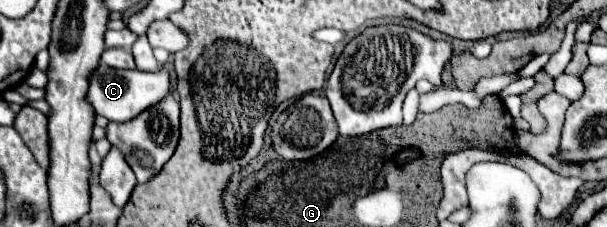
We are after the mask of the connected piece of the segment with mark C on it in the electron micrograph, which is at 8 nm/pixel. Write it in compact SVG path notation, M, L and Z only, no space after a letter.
M101 63L99 69L91 77L87 99L89 103L93 103L97 115L107 117L109 121L123 123L141 115L145 109L161 103L169 93L171 93L171 75L163 67L151 73L151 71L139 71L139 69L121 71L121 69L113 69Z

